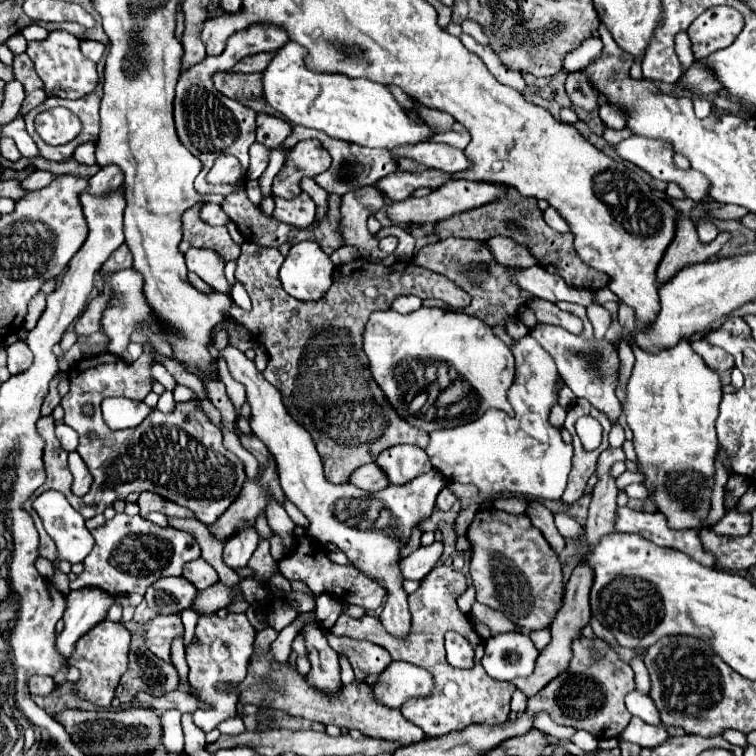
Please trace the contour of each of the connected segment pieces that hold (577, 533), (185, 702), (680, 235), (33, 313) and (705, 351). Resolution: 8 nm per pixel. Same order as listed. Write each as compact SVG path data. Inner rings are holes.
M557 512L557 514L555 514L555 524L557 524L557 530L559 530L565 538L575 540L575 542L581 542L583 528L581 528L581 524L577 524L569 514Z
M181 690L171 692L171 696L163 696L163 700L147 700L147 696L143 696L143 692L139 692L137 700L149 704L151 708L155 708L155 712L163 712L163 710L169 710L169 708L177 708L183 714L185 712L191 712L193 714L199 708L201 710L209 710L211 708L207 702L201 702L199 698L195 698L195 696L187 694L187 692L181 692Z
M679 214L677 220L677 236L675 240L669 244L659 268L657 268L657 284L665 284L665 280L669 280L671 276L675 276L679 270L683 270L689 264L697 264L697 262L705 262L707 258L711 258L713 254L717 254L721 250L721 246L729 241L730 234L721 232L717 238L709 244L703 244L695 232L695 226L689 218L685 218L683 214Z
M39 292L39 294L29 302L29 306L27 306L27 316L25 316L25 324L23 324L27 330L33 330L33 328L35 328L39 316L43 314L43 308L45 308L45 294Z
M697 340L697 342L691 342L693 350L705 360L705 364L715 370L715 372L721 372L721 370L729 370L733 368L733 356L727 354L723 348L717 348L717 346L711 346L707 340Z

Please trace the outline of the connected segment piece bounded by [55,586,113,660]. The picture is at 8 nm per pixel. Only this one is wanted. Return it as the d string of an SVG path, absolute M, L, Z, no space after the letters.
M89 586L77 592L69 592L67 602L67 612L63 616L65 628L61 634L57 634L55 640L55 650L65 660L75 652L75 642L79 636L87 634L87 630L105 620L107 610L113 604L113 596L95 586Z

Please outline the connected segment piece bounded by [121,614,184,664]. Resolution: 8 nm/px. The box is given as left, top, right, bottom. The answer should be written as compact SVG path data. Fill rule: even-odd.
M178 614L155 616L147 624L123 622L121 624L131 632L131 636L141 636L147 648L161 660L171 664L170 651L173 638L184 635L184 626Z

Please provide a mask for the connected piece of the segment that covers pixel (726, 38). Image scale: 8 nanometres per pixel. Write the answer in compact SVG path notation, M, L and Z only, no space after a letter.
M717 6L703 12L687 28L695 60L703 60L703 56L707 58L717 50L731 46L741 28L743 16L735 8Z

